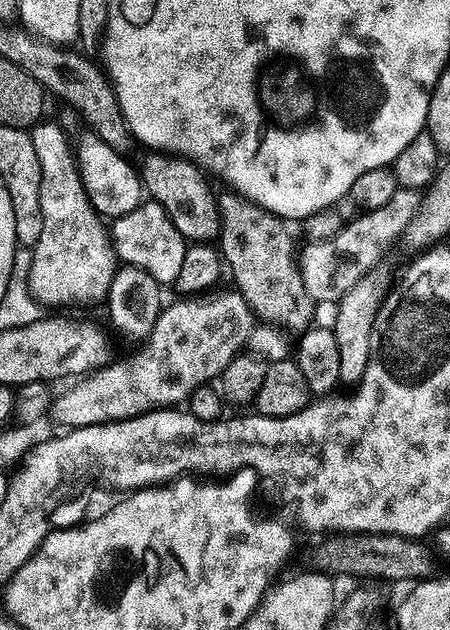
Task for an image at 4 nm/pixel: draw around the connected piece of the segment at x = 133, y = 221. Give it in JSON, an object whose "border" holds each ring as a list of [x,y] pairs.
{"border":[[[145,199],[134,210],[130,210],[130,214],[115,217],[110,224],[110,235],[112,247],[124,264],[133,264],[136,268],[146,270],[146,274],[153,276],[162,286],[175,285],[178,269],[182,267],[182,254],[186,254],[188,244],[156,200]]]}

